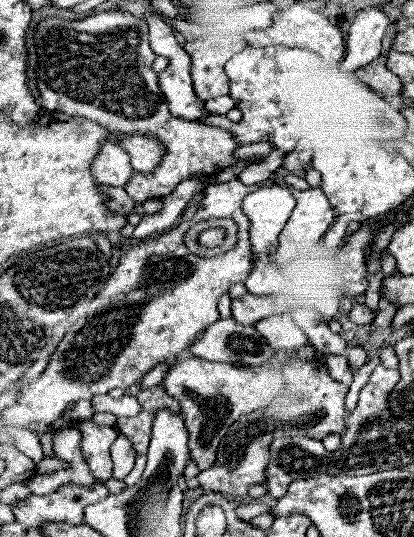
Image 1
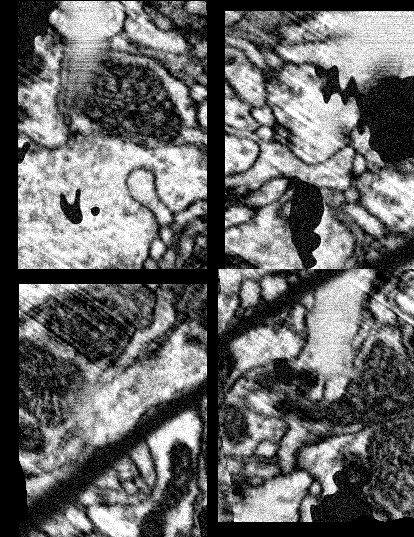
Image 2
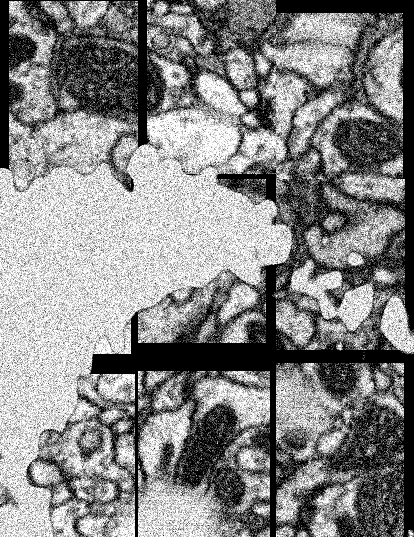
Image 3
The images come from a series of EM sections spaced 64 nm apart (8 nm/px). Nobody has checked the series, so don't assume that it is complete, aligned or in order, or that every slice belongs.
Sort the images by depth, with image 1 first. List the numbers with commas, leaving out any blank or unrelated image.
1, 2, 3

